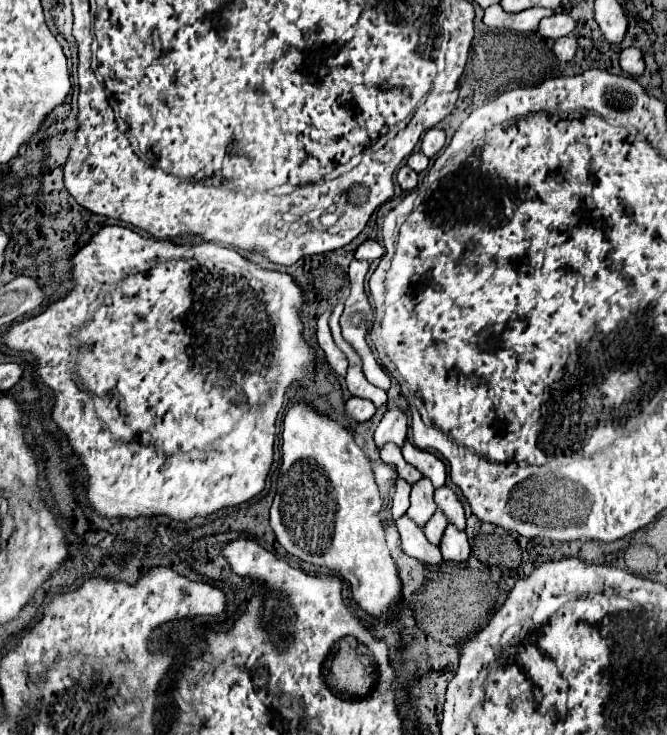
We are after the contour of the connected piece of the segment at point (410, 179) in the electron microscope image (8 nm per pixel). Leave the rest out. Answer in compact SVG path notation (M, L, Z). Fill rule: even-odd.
M408 165L400 167L400 171L398 171L396 179L398 179L400 187L402 187L402 189L406 189L406 191L412 191L412 189L418 185L418 173L416 173L416 171L412 171Z

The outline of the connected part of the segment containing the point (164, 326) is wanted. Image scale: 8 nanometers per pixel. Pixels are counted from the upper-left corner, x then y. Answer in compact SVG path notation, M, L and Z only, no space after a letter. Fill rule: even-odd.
M118 225L102 227L92 237L90 243L86 243L82 249L78 249L78 253L72 257L72 263L74 263L74 281L72 283L76 283L76 289L70 291L64 299L48 305L48 309L44 313L40 313L38 317L32 317L24 323L14 325L12 331L6 333L4 341L14 351L30 351L32 355L38 357L40 379L44 381L44 385L48 385L56 393L54 421L58 423L62 433L68 437L68 441L72 443L76 453L80 455L82 465L88 469L88 483L86 483L88 503L104 517L170 515L172 519L188 521L196 515L206 517L224 507L240 505L240 503L252 499L254 495L258 495L264 489L264 481L266 481L266 475L272 465L272 441L274 441L274 433L276 433L276 415L284 405L284 395L294 381L298 381L306 375L314 375L314 353L302 337L304 325L300 321L300 307L304 305L304 295L302 295L300 287L294 283L294 277L288 273L280 273L280 271L260 269L258 265L254 265L252 261L242 257L232 247L222 247L218 243L202 243L202 245L194 245L194 247L172 245L168 241L140 237L138 233L134 233L126 227L118 227ZM144 263L150 263L148 269L134 275L134 271L140 271ZM96 299L100 299L100 301L94 311L94 319L88 321L90 307L92 307L92 303L96 303Z

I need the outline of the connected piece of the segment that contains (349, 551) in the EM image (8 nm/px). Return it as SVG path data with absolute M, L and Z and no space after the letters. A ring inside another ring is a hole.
M304 399L294 403L284 417L282 465L276 481L276 495L270 507L270 525L276 533L276 539L290 555L298 557L300 561L326 567L346 579L352 587L354 601L370 615L382 617L382 613L392 609L394 617L396 605L400 603L402 585L386 545L380 509L382 499L374 481L372 467L362 449L356 445L354 437L348 433L348 429L314 409Z

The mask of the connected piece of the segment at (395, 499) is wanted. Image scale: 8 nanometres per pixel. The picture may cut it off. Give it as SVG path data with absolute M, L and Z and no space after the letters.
M396 479L396 489L394 489L394 495L392 495L392 517L398 519L400 515L406 513L408 509L408 495L410 495L410 485L404 481L404 479Z

